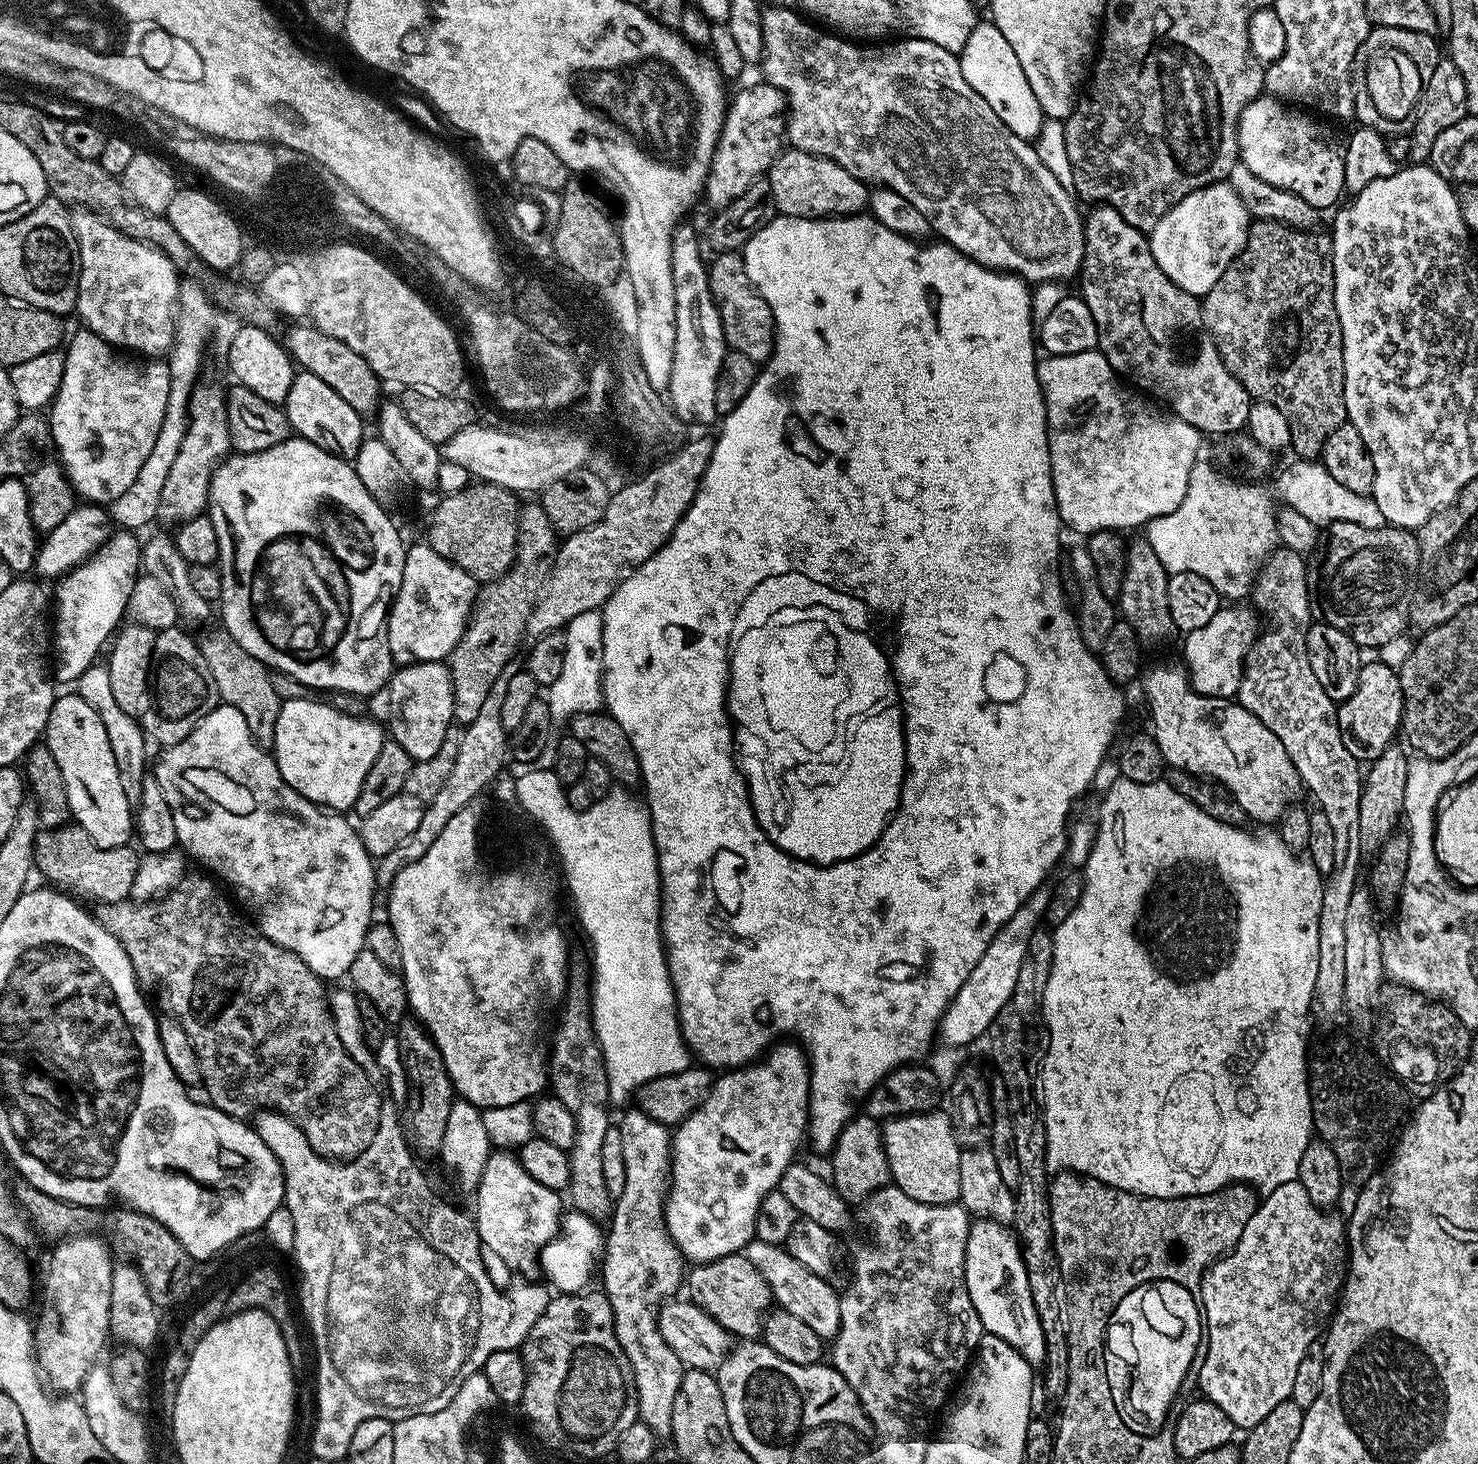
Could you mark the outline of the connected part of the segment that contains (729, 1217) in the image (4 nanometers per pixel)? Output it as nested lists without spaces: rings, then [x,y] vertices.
[[[780,1042],[759,1062],[753,1062],[743,1068],[733,1068],[717,1075],[713,1079],[708,1097],[680,1124],[675,1125],[674,1131],[671,1133],[672,1178],[664,1201],[664,1221],[668,1227],[669,1234],[672,1236],[672,1241],[680,1247],[681,1256],[692,1262],[703,1262],[705,1260],[717,1260],[735,1252],[743,1253],[744,1249],[747,1248],[748,1243],[753,1240],[756,1234],[756,1216],[759,1214],[761,1201],[768,1192],[778,1188],[786,1166],[790,1166],[797,1159],[796,1151],[800,1148],[800,1139],[802,1141],[805,1139],[806,1125],[808,1123],[808,1095],[810,1094],[811,1085],[810,1061],[805,1049],[796,1042]]]

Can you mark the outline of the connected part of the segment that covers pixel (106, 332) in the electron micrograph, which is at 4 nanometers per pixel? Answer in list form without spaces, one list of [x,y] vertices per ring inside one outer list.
[[[76,210],[71,213],[72,229],[76,239],[76,253],[80,255],[80,277],[78,278],[78,290],[76,291],[75,315],[80,315],[79,323],[88,328],[94,334],[101,336],[107,344],[112,345],[117,350],[129,348],[132,352],[141,352],[144,358],[160,358],[171,349],[175,338],[177,300],[179,298],[179,286],[181,277],[175,264],[170,262],[170,258],[162,250],[158,250],[153,244],[145,244],[142,240],[132,240],[126,234],[122,234],[114,226],[110,226],[107,220],[96,215],[95,212],[87,210]]]

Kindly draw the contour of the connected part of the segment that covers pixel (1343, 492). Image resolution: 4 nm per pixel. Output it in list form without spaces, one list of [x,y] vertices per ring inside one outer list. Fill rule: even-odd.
[[[1297,459],[1293,468],[1288,468],[1280,476],[1280,492],[1284,495],[1283,503],[1289,508],[1296,508],[1298,514],[1302,514],[1306,518],[1310,518],[1310,522],[1314,522],[1318,526],[1325,526],[1330,523],[1338,522],[1354,522],[1360,524],[1363,528],[1383,528],[1386,521],[1382,510],[1378,510],[1378,506],[1373,502],[1371,495],[1363,496],[1362,494],[1354,494],[1354,490],[1346,490],[1346,486],[1341,486],[1335,478],[1330,478],[1330,474],[1324,468],[1323,463],[1313,462],[1311,460]]]

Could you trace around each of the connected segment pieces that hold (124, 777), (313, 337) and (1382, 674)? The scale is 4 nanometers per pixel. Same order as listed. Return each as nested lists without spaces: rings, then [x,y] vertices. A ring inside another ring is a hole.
[[[103,663],[92,665],[86,674],[82,674],[74,685],[75,695],[80,696],[90,706],[94,706],[98,718],[102,718],[102,726],[106,726],[106,738],[110,738],[110,750],[114,750],[114,762],[118,762],[118,778],[122,781],[122,794],[132,805],[137,805],[142,798],[142,782],[149,775],[148,748],[144,745],[146,733],[141,721],[135,716],[126,714],[122,706],[114,698],[114,690],[110,687],[110,674]]]
[[[305,324],[289,330],[288,340],[286,339],[288,355],[303,371],[314,374],[314,378],[322,378],[322,382],[326,382],[326,386],[330,386],[330,390],[334,390],[334,394],[343,398],[361,417],[368,418],[371,412],[373,415],[381,399],[382,381],[374,374],[366,358],[362,358],[358,350],[350,350],[346,342],[338,342],[338,338],[330,338],[330,334],[322,334],[316,327]]]
[[[1380,660],[1373,664],[1365,663],[1360,669],[1360,681],[1354,694],[1339,701],[1336,717],[1342,742],[1346,742],[1346,750],[1350,750],[1356,760],[1371,762],[1378,759],[1397,739],[1403,722],[1403,694],[1399,676],[1395,667],[1391,668]]]

